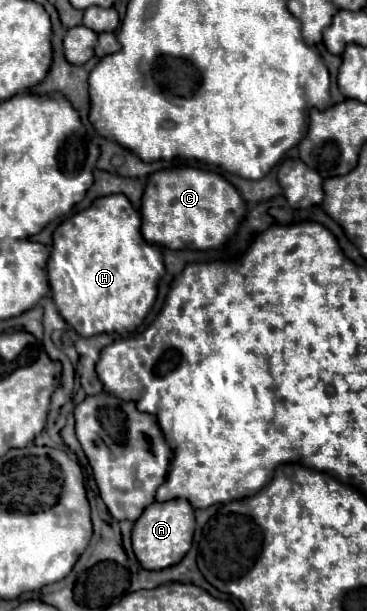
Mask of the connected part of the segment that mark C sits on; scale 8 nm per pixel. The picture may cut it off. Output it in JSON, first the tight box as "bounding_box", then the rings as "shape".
{"bounding_box":[140,166,246,250],"shape":[[[176,166],[168,170],[158,170],[148,178],[140,214],[142,214],[142,234],[150,244],[170,250],[210,250],[224,246],[226,240],[236,232],[240,220],[246,216],[246,206],[238,190],[220,174],[192,166]]]}

